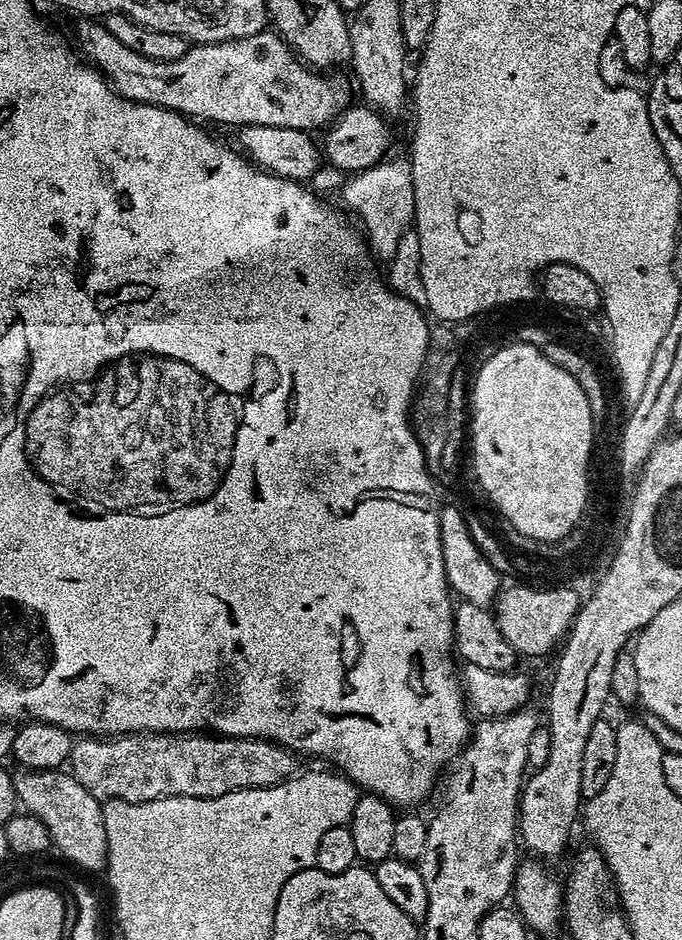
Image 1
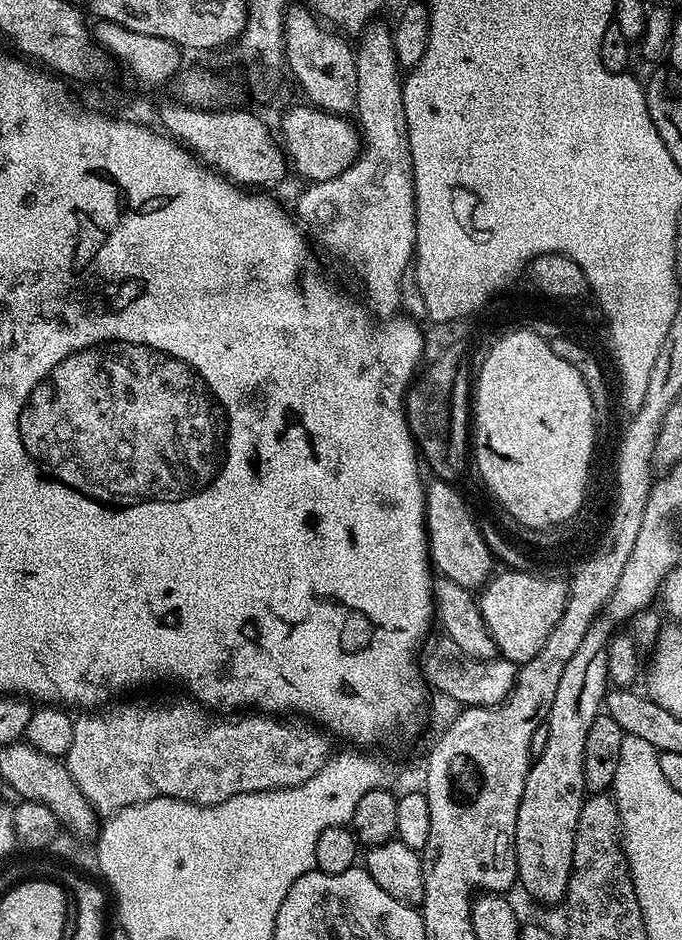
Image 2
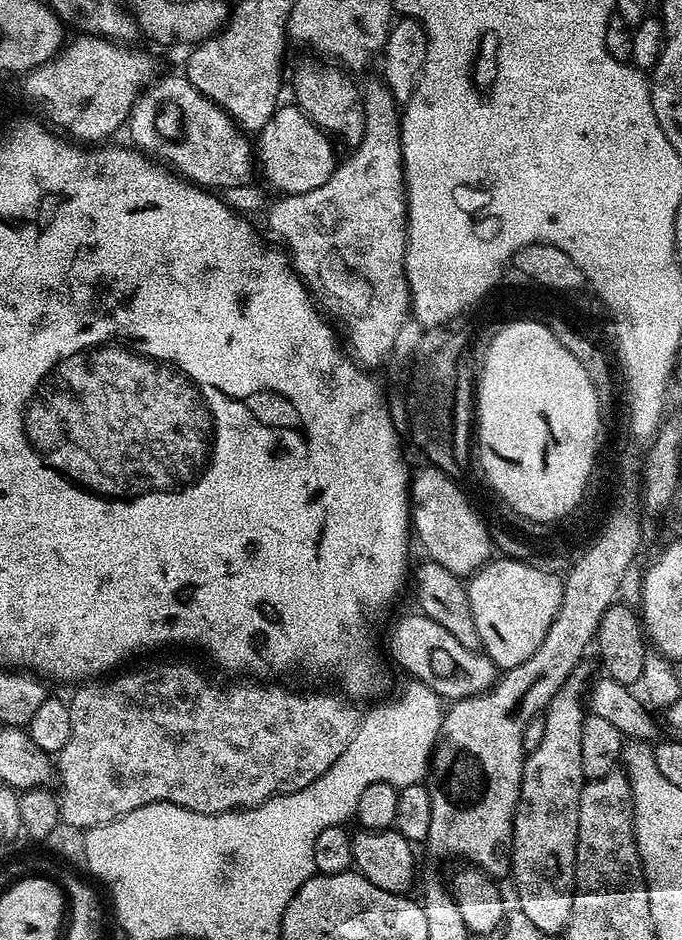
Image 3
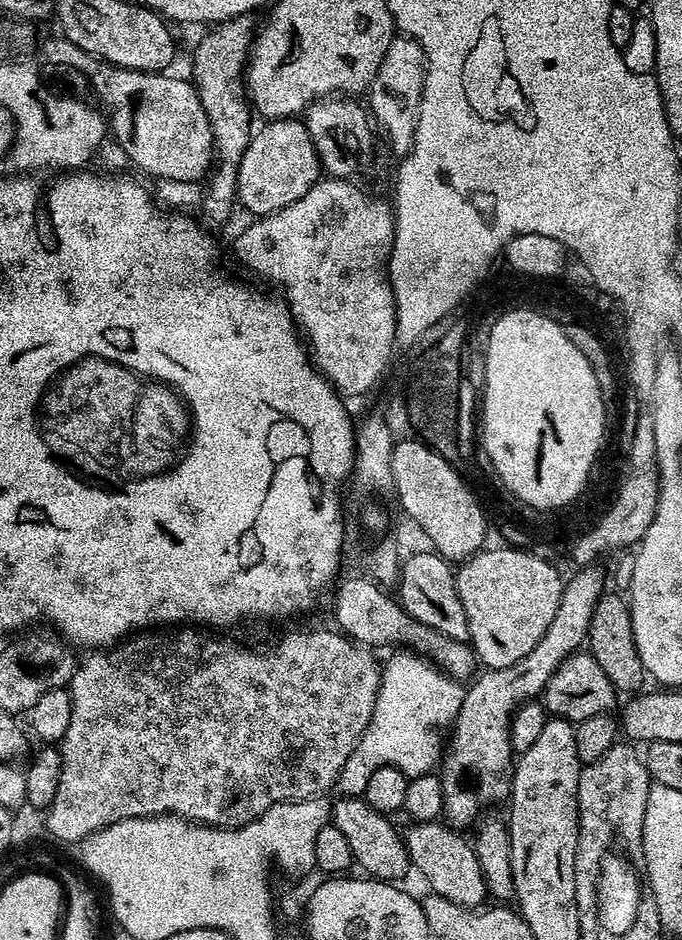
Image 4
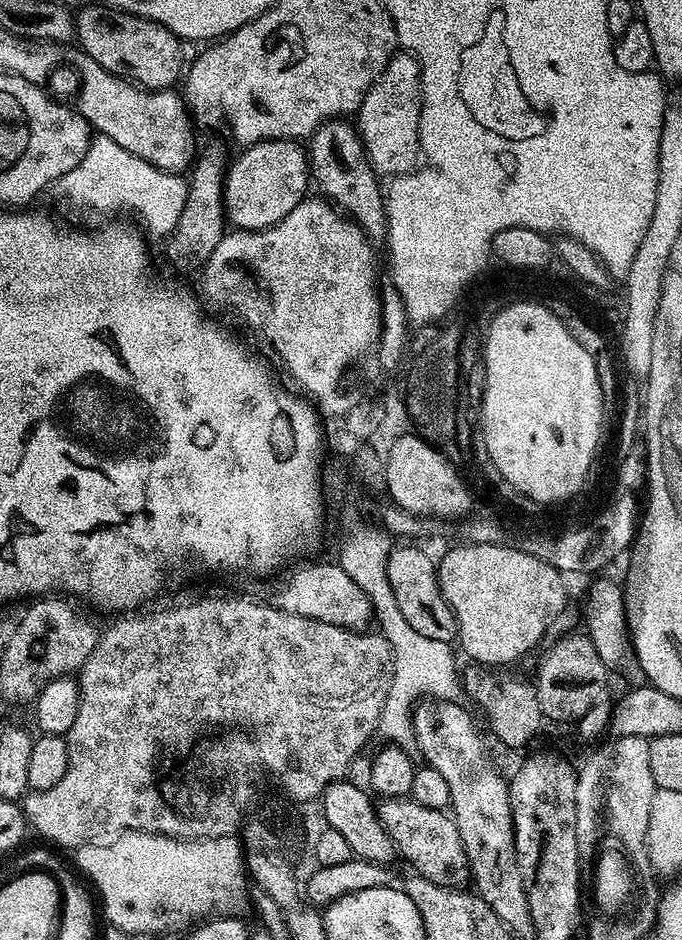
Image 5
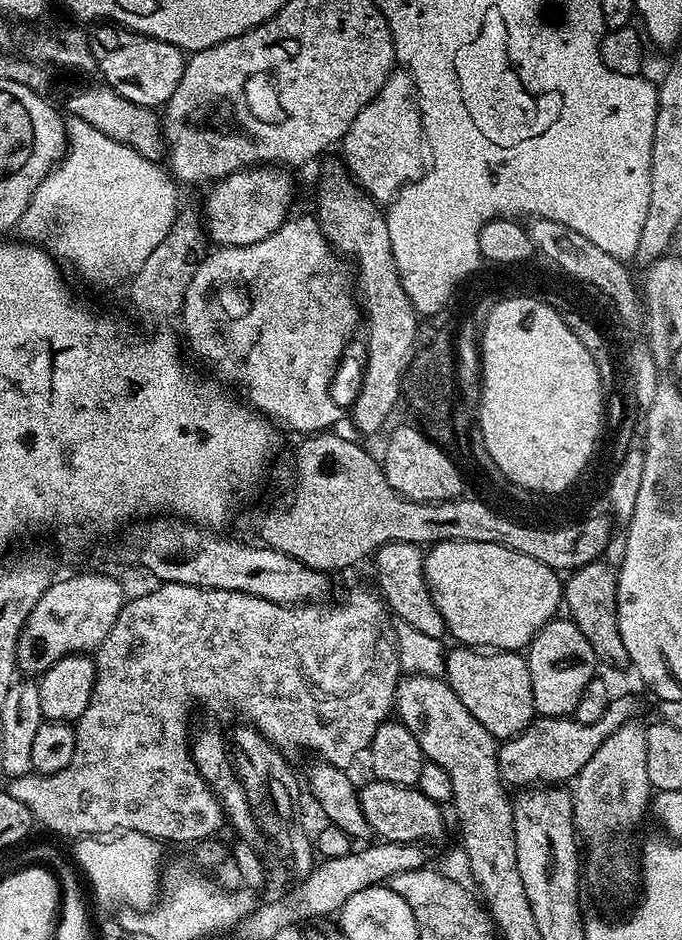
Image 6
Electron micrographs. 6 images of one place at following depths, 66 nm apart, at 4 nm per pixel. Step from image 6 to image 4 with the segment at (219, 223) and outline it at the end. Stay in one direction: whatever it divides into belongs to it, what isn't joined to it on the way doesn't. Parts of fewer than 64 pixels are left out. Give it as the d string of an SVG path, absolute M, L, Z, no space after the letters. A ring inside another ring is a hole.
M303 119L270 120L261 125L253 131L236 171L239 207L253 212L251 215L256 218L269 216L271 212L290 206L290 202L298 202L298 198L302 198L302 194L314 187L322 176L320 159Z

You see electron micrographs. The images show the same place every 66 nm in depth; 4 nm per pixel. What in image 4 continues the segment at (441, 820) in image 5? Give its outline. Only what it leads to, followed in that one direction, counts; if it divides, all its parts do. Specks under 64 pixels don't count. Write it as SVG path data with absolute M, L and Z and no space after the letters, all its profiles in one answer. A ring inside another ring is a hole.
M425 820L413 823L411 827L409 832L403 833L404 844L408 847L408 858L411 867L415 871L417 868L421 878L432 887L429 889L451 904L483 905L490 895L473 845L468 840L464 841L460 837L463 835L455 827L444 822Z

